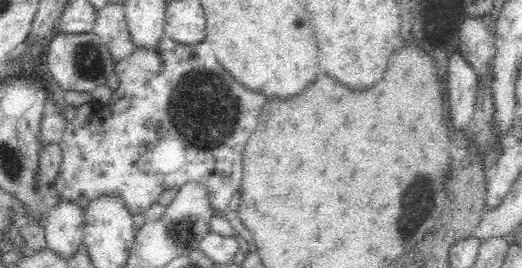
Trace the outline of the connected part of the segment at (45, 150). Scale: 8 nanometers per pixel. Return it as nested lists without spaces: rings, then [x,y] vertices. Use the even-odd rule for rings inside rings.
[[[58,143],[41,144],[38,156],[37,167],[32,177],[32,190],[36,193],[55,183],[64,163],[63,151]]]

